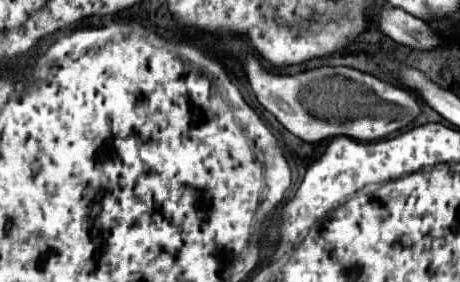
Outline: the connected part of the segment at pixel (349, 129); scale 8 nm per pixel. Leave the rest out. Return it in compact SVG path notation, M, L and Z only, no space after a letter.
M248 52L246 74L258 102L272 112L278 122L294 136L306 142L348 136L360 142L374 142L412 124L420 116L420 104L414 92L384 82L372 74L354 68L322 66L298 76L278 76L266 72L258 58Z

